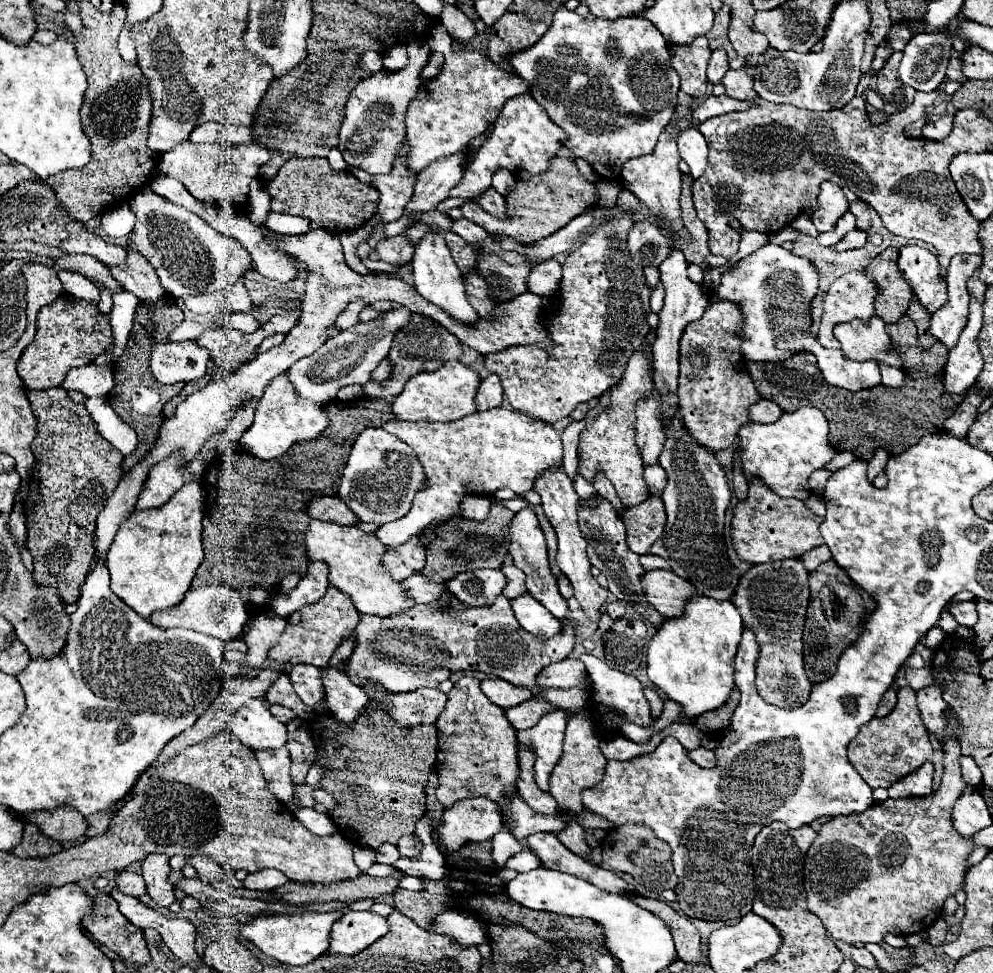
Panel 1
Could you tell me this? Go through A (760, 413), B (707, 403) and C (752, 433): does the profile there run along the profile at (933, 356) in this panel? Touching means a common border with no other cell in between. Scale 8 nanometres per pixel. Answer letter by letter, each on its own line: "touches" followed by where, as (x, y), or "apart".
A: touches (774, 402)
B: touches (752, 380)
C: touches (824, 416)

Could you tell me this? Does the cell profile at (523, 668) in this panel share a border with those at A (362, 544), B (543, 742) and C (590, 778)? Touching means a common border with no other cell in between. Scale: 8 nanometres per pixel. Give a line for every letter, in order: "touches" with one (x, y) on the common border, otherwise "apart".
A: touches (388, 615)
B: touches (562, 710)
C: touches (577, 712)

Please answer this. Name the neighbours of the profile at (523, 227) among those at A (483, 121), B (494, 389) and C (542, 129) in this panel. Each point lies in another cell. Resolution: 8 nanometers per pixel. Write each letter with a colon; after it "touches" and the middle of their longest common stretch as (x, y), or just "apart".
A: apart
B: apart
C: touches (536, 173)

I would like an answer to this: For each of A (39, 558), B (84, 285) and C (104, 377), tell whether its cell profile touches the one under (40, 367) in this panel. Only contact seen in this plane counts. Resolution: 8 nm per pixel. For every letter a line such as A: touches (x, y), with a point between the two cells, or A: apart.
A: touches (45, 388)
B: touches (80, 298)
C: touches (73, 368)

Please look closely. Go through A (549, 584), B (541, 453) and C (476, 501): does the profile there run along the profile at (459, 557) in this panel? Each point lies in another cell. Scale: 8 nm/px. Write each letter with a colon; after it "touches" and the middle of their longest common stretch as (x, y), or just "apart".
A: touches (509, 535)
B: touches (449, 521)
C: touches (478, 520)

